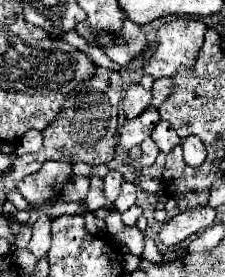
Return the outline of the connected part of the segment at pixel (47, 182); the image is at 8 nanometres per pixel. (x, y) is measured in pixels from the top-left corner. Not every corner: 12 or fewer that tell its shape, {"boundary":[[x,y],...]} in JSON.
{"boundary":[[45,162],[17,182],[27,202],[51,202],[71,178],[71,164]]}

